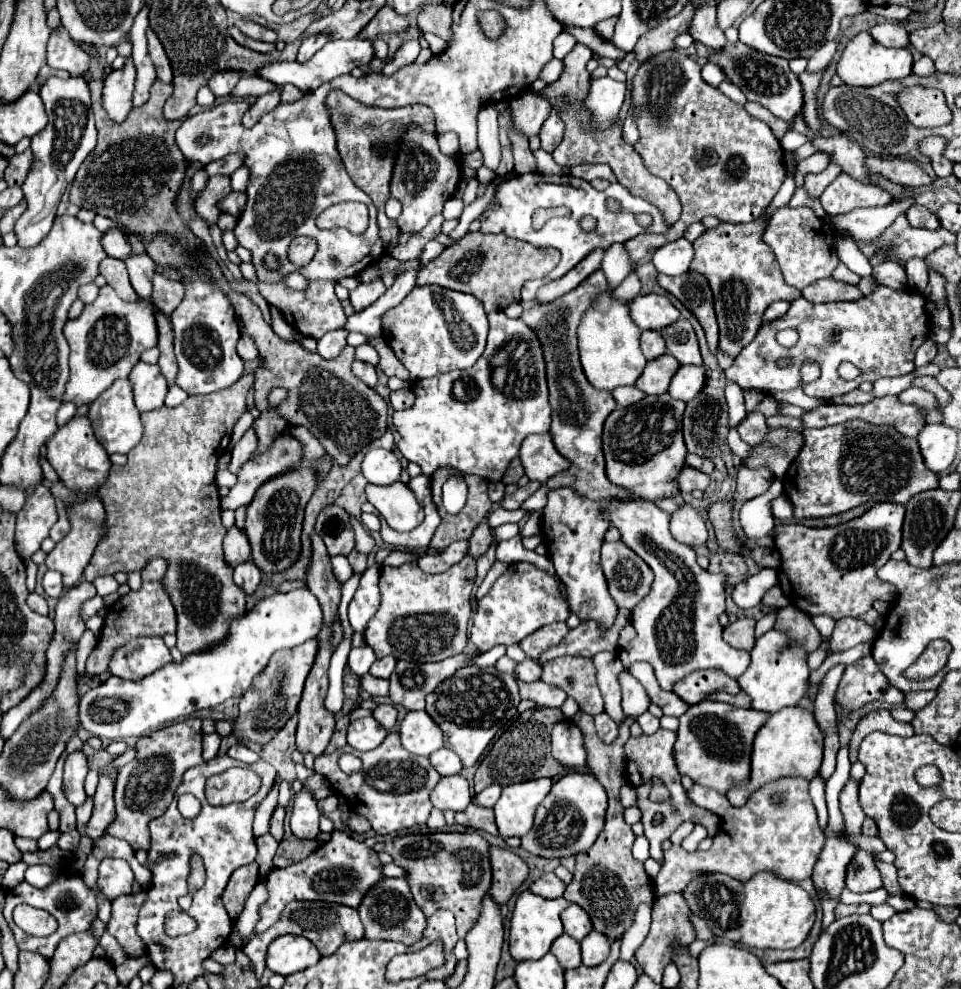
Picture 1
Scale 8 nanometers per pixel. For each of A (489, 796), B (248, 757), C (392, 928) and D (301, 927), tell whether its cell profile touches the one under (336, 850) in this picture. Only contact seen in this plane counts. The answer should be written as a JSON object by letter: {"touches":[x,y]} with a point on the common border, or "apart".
{"A":"apart","B":"apart","C":{"touches":[369,890]},"D":{"touches":[306,900]}}

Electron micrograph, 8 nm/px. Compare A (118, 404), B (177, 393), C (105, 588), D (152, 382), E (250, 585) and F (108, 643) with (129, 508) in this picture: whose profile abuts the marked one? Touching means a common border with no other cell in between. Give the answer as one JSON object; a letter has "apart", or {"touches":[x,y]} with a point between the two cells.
{"A":{"touches":[140,437]},"B":{"touches":[176,406]},"C":{"touches":[102,575]},"D":{"touches":[152,409]},"E":{"touches":[237,584]},"F":{"touches":[165,586]}}

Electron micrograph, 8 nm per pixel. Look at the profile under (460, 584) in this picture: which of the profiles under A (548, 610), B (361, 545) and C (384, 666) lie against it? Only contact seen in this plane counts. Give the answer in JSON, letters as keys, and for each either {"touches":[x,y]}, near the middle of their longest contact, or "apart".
{"A":{"touches":[472,611]},"B":"apart","C":{"touches":[388,655]}}

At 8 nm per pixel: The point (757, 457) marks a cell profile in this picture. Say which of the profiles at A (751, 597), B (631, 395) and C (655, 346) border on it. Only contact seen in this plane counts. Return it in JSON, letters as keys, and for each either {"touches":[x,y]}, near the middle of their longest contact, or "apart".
{"A":"apart","B":"apart","C":"apart"}

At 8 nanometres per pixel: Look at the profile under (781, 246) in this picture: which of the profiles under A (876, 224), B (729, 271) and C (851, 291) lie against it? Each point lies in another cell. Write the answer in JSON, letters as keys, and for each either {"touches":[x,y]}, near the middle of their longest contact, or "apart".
{"A":{"touches":[832,225]},"B":{"touches":[778,262]},"C":{"touches":[816,280]}}

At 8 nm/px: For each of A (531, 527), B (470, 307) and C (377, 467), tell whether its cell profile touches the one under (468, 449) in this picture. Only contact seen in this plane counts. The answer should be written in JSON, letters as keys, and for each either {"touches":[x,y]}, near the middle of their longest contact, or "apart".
{"A":"apart","B":{"touches":[459,368]},"C":{"touches":[398,452]}}

